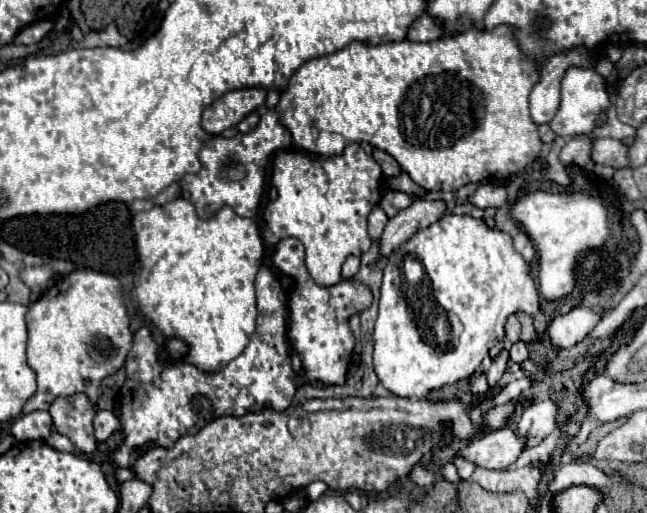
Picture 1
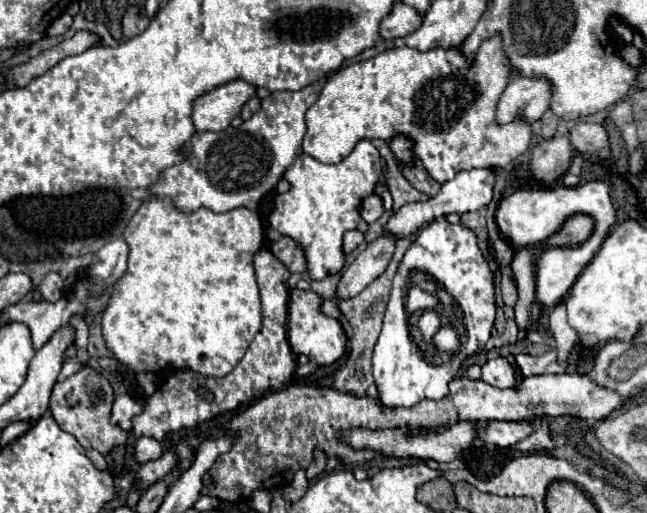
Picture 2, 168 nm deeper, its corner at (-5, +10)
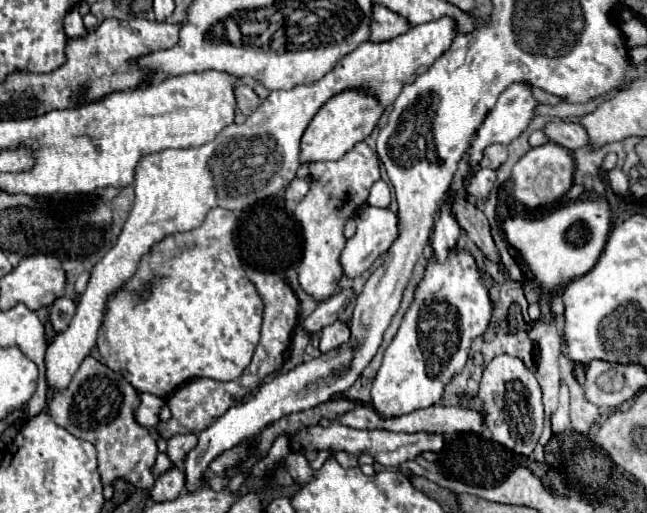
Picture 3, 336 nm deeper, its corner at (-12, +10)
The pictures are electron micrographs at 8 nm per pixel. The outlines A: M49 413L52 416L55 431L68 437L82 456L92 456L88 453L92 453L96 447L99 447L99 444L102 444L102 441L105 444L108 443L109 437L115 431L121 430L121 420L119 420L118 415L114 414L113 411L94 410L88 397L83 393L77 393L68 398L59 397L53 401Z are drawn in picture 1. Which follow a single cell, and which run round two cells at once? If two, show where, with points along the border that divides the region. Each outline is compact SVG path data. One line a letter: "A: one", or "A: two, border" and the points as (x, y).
A: two, border (97, 410), (92, 419), (92, 427), (93, 437), (98, 444)

